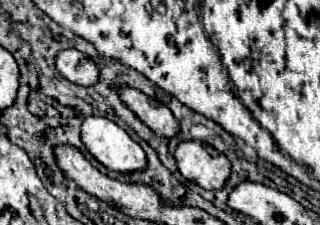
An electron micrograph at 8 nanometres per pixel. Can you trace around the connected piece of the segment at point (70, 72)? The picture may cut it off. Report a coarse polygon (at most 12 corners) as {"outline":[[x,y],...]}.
{"outline":[[76,49],[60,51],[56,69],[84,87],[98,79],[94,61]]}

